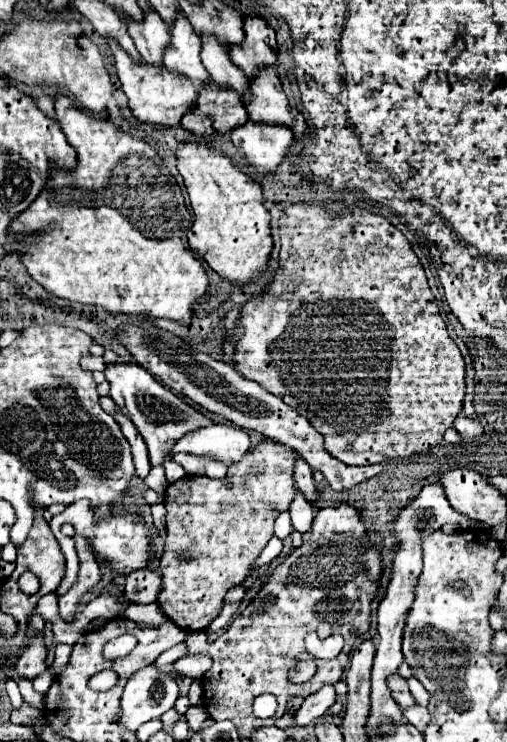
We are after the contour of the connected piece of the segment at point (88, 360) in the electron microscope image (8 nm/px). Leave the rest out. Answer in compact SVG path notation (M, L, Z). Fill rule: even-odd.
M93 355L84 356L80 361L81 367L89 371L105 371L105 362L103 357L95 357Z

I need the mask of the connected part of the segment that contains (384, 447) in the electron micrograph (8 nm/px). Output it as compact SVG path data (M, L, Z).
M305 202L291 204L283 210L279 220L279 233L281 240L279 268L273 280L265 286L265 292L249 298L243 304L241 316L231 334L235 342L235 356L233 356L235 370L243 378L253 380L265 390L269 390L271 394L283 398L285 404L293 406L301 416L305 416L311 422L311 426L323 436L325 450L331 452L331 456L341 460L343 464L349 464L349 466L377 464L383 460L411 458L419 452L435 448L439 440L443 440L443 432L453 426L453 420L457 418L461 410L461 402L465 396L465 382L463 382L465 364L457 344L447 334L435 296L427 284L423 266L419 264L419 258L415 256L409 240L387 218L373 214L369 210L347 206L343 212L337 214L337 212L327 212L321 206L313 206Z

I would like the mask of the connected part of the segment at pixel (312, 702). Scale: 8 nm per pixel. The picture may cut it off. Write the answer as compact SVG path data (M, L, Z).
M325 686L323 690L315 692L303 702L303 706L293 716L293 726L307 726L319 720L333 704L335 704L335 690L333 686Z

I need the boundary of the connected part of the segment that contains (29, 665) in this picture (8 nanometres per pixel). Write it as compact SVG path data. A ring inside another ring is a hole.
M33 636L33 638L25 644L21 656L19 656L17 662L15 662L17 672L23 674L23 676L29 678L29 680L35 678L39 672L43 672L43 670L47 668L47 666L45 666L45 654L47 654L47 646L45 646L45 642L43 642L43 636Z

